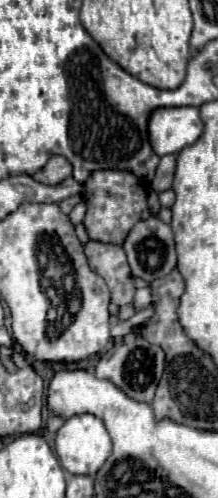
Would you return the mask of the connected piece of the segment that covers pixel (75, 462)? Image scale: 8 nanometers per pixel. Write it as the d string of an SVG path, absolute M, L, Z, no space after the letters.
M83 414L83 416L69 418L61 426L61 430L57 432L57 438L55 438L55 452L59 456L61 466L67 472L95 476L101 470L101 466L105 464L105 460L111 456L113 444L111 444L111 438L109 438L103 422L91 414Z

